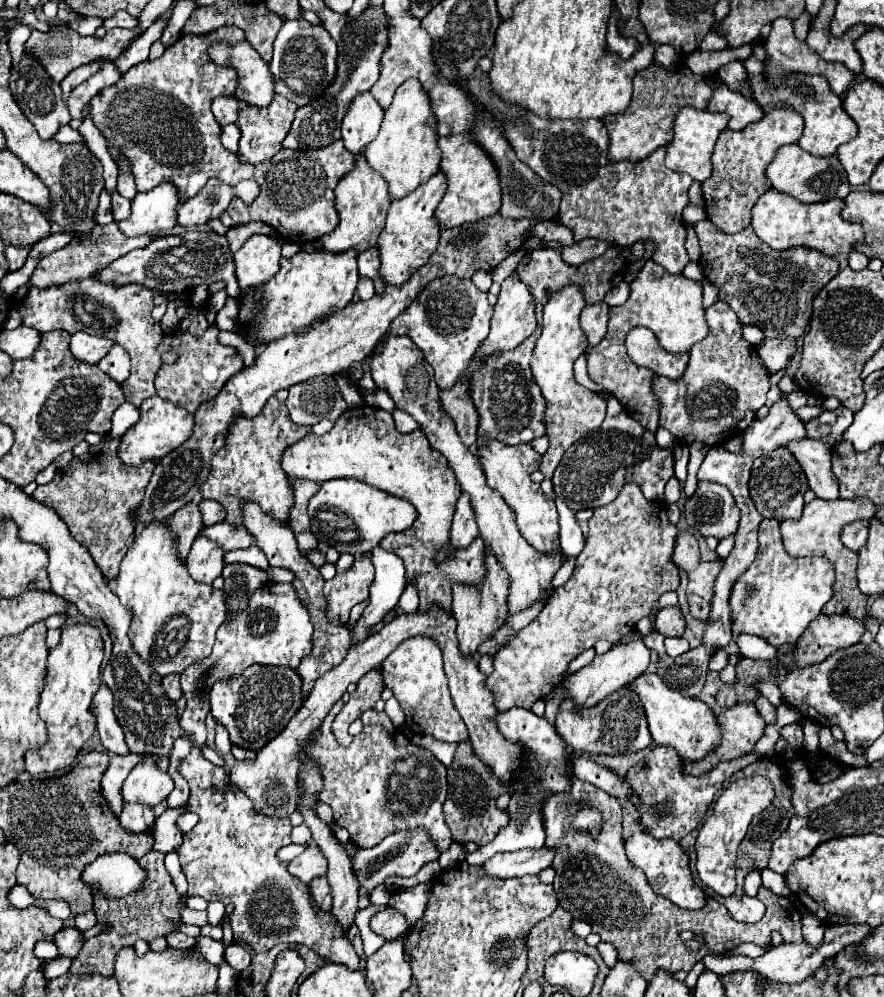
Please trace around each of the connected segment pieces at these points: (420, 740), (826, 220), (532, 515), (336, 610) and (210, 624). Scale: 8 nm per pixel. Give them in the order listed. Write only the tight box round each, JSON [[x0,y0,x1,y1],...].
[[409,734,455,767],[751,189,863,255],[475,441,559,555],[325,557,373,623],[117,521,227,677]]

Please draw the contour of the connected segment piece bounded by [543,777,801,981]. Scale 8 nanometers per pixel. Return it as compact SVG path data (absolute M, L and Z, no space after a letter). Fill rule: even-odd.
M573 777L573 791L567 795L551 795L545 805L543 805L543 817L545 817L545 833L547 833L547 845L549 847L557 847L557 855L553 861L553 869L555 869L555 893L559 899L559 905L563 909L567 909L569 913L573 913L575 919L583 919L593 927L593 933L597 933L601 937L601 941L613 943L619 959L621 961L629 961L635 965L635 969L641 973L641 977L645 981L651 981L651 977L655 975L657 969L665 969L665 971L686 971L690 972L699 959L703 959L705 955L723 955L727 951L731 951L733 947L741 945L741 943L757 943L757 945L767 945L771 939L773 931L779 931L785 939L785 943L799 943L801 941L801 915L795 907L787 905L785 897L777 897L775 893L771 893L769 889L763 887L763 903L767 905L767 913L765 917L755 923L755 925L747 925L747 923L739 923L735 921L725 905L719 905L715 899L707 899L707 905L701 911L689 911L689 909L681 909L675 903L671 903L669 899L665 899L663 895L653 893L651 885L645 879L645 873L637 867L633 867L633 863L627 859L625 855L625 841L621 837L621 823L623 823L623 815L621 815L621 807L619 801L611 795L607 795L605 791L593 787L587 781L581 781L577 777ZM581 807L599 807L603 811L603 829L599 839L591 839L589 833L575 833L571 829L571 821L573 815L577 813L577 809ZM691 929L699 935L705 937L705 947L701 947L699 951L689 951L685 949L683 939L679 937L681 931Z

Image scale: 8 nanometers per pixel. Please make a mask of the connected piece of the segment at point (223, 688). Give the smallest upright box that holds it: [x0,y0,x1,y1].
[211,665,305,751]

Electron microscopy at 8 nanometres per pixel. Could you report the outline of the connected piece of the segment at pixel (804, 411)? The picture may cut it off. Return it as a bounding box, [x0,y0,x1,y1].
[795,405,825,423]

